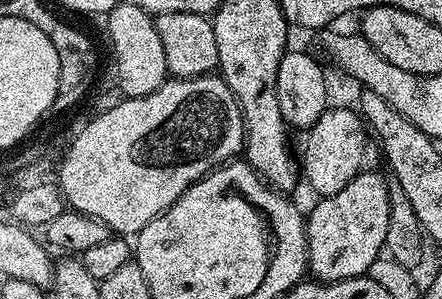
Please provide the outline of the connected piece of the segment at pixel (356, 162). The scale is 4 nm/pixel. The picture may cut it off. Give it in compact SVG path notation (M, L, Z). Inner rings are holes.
M329 107L323 114L319 116L319 121L315 122L306 133L307 140L305 142L305 152L301 154L301 172L310 188L317 194L318 197L324 198L331 194L337 194L343 190L344 186L351 178L357 176L357 173L362 169L363 154L365 152L365 132L367 128L362 120L362 117L350 108L337 109Z

